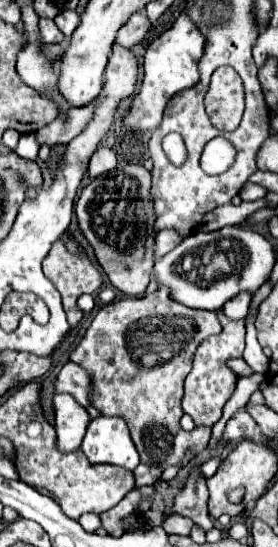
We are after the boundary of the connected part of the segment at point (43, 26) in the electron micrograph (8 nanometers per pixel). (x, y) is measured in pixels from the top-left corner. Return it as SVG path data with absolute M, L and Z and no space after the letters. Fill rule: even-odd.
M48 18L40 20L40 34L42 34L42 42L46 42L46 44L54 44L54 42L64 40L64 34L58 30L54 20L48 20Z

